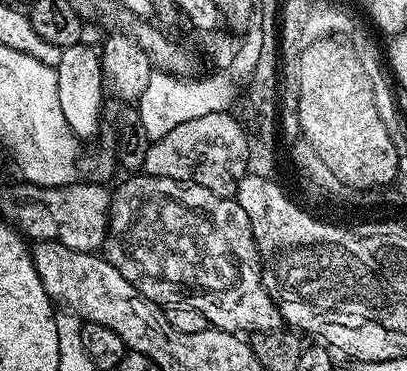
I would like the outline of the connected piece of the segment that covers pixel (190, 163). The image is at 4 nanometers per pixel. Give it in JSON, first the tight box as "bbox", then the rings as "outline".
{"bbox":[165,111,252,196],"outline":[[[213,111],[175,125],[165,135],[168,149],[174,153],[173,177],[189,180],[195,186],[208,188],[214,194],[230,196],[235,193],[238,181],[245,178],[252,142],[246,139],[246,130],[230,115],[230,112]]]}

